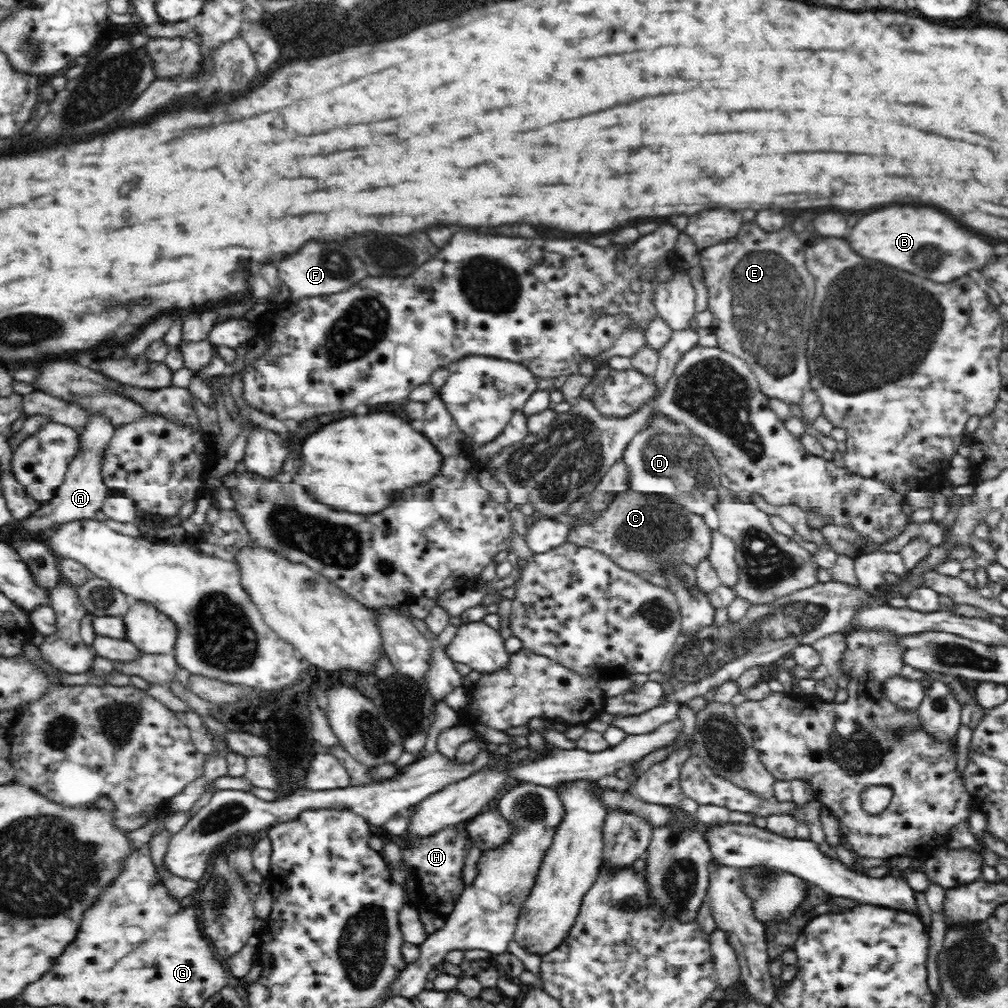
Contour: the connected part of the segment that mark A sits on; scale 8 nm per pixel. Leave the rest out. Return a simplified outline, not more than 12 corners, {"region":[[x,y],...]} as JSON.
{"region":[[103,416],[81,434],[56,496],[16,531],[47,537],[52,524],[100,516],[109,495],[102,452]]}

